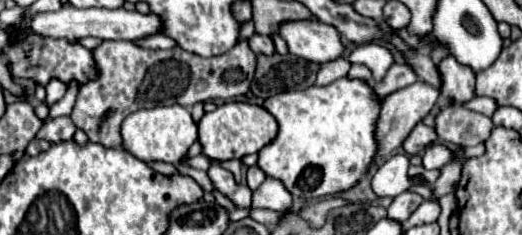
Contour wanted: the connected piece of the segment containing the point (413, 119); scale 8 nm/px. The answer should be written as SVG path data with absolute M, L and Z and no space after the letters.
M420 80L416 84L410 84L406 88L400 88L392 94L384 96L384 100L382 100L382 120L378 120L378 140L382 140L382 144L378 144L378 154L384 156L384 154L390 154L392 150L400 148L402 142L412 132L412 128L428 116L428 112L434 108L438 98L440 98L440 90L426 84L426 82L420 82Z

